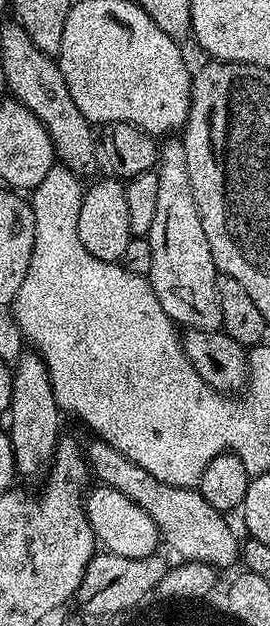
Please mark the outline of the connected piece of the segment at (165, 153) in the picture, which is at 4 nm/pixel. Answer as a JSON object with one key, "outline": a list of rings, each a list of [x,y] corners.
{"outline":[[[165,139],[159,145],[159,160],[155,172],[159,179],[159,204],[151,222],[148,243],[151,247],[149,286],[155,291],[163,311],[178,326],[199,331],[221,329],[221,308],[217,302],[217,265],[203,231],[199,207],[187,171],[184,140]]]}

